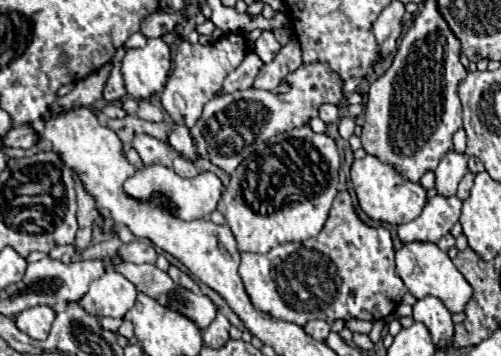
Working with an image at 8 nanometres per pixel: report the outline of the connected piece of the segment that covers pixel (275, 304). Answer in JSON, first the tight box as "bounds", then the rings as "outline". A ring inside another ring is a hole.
{"bounds":[238,191,406,327],"outline":[[[348,191],[336,195],[334,209],[330,209],[328,221],[316,237],[310,237],[302,243],[286,243],[270,249],[264,255],[258,253],[242,253],[240,269],[238,269],[246,293],[252,305],[258,311],[264,311],[276,319],[296,323],[304,327],[312,319],[322,319],[326,323],[334,323],[336,319],[364,319],[378,321],[386,319],[402,301],[406,287],[402,279],[396,275],[394,265],[394,247],[392,237],[384,227],[368,227],[364,225],[352,209],[352,199]]]}

